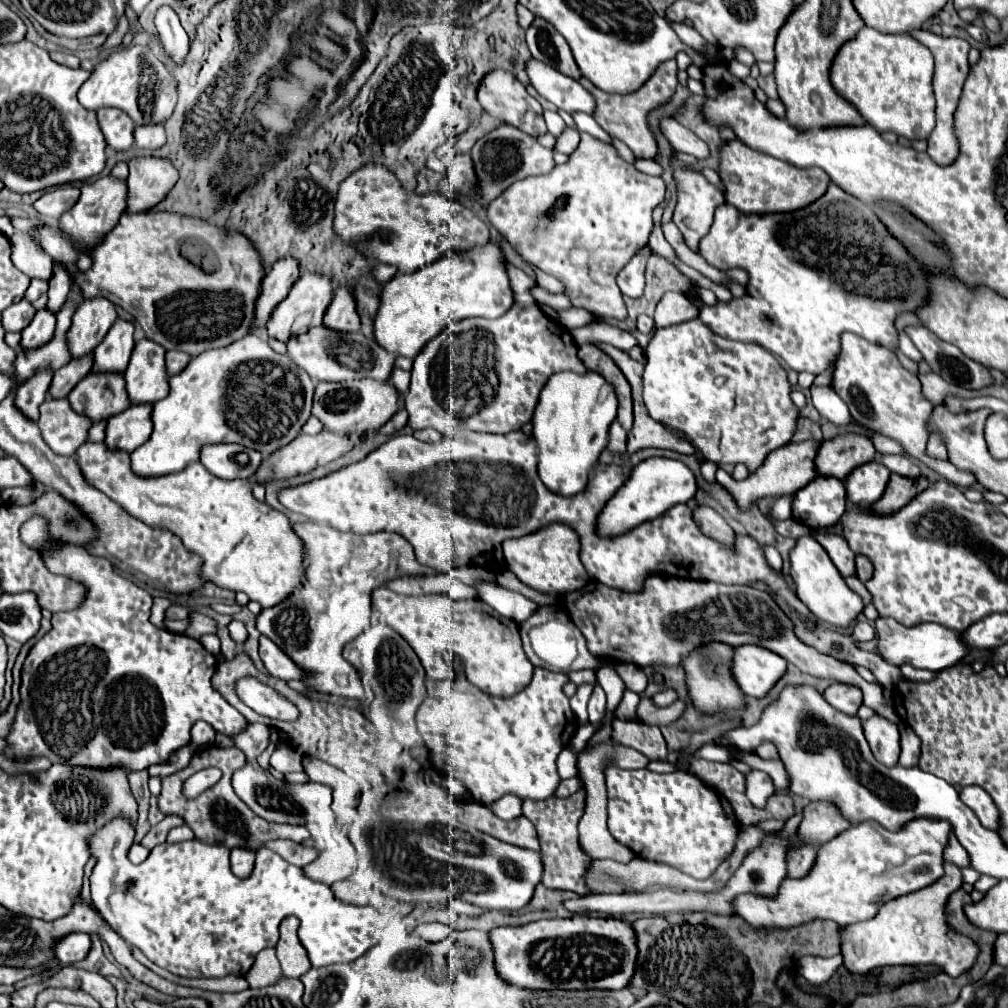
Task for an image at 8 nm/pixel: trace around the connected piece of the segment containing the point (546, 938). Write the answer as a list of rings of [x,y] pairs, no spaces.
[[[571,916],[557,920],[537,920],[523,926],[511,928],[495,928],[489,932],[493,948],[497,972],[509,984],[517,984],[521,988],[533,990],[621,990],[629,986],[633,978],[633,968],[637,966],[637,942],[633,936],[633,926],[627,920],[619,918],[587,918],[587,916]]]

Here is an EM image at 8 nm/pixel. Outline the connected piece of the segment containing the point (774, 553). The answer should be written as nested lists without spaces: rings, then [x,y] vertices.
[[[766,545],[763,548],[766,560],[768,564],[775,569],[776,571],[780,572],[783,566],[783,559],[779,552],[773,546]]]

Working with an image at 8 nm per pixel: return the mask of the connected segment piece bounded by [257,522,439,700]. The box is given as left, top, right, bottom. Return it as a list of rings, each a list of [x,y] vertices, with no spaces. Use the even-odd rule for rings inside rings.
[[[317,522],[293,524],[307,552],[303,584],[283,604],[261,610],[257,630],[271,638],[301,668],[309,672],[305,684],[321,694],[363,700],[365,686],[359,672],[341,656],[343,646],[369,626],[371,592],[389,580],[439,574],[417,562],[413,546],[399,534],[353,534]]]

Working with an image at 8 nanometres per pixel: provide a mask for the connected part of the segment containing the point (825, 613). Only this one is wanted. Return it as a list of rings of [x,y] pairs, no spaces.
[[[803,536],[797,538],[795,548],[789,552],[789,562],[791,562],[791,578],[797,586],[797,596],[799,600],[823,622],[847,628],[849,624],[855,622],[855,618],[863,612],[865,604],[859,594],[855,594],[843,580],[843,576],[837,572],[835,564],[829,560],[827,552],[817,544],[817,540]]]

